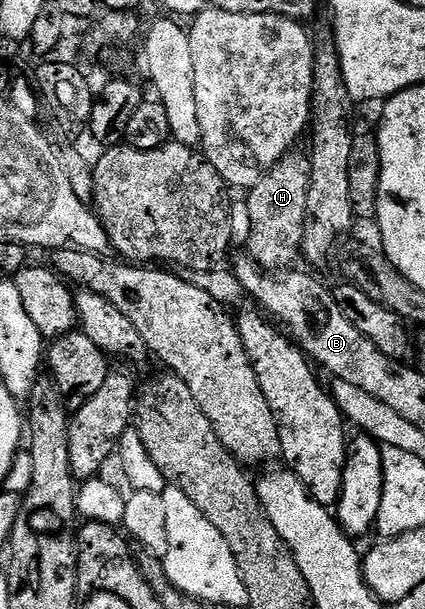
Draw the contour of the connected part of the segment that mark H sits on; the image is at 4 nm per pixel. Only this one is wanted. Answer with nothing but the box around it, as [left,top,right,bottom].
[247,151,310,271]

